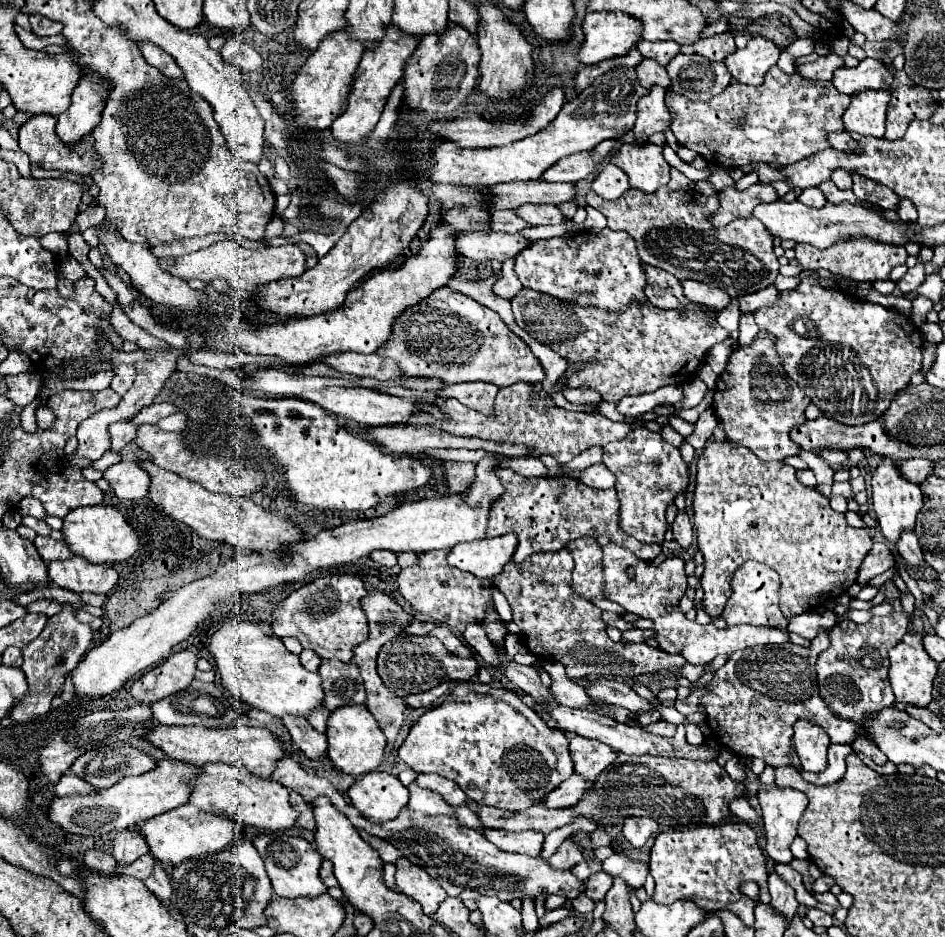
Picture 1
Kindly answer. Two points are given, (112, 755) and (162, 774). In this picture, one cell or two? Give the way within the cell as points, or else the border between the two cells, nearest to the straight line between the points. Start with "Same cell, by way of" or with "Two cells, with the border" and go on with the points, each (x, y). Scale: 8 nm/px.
Two cells, with the border (99, 789), (114, 786), (122, 778), (139, 776), (150, 772), (150, 770), (156, 768), (157, 760)

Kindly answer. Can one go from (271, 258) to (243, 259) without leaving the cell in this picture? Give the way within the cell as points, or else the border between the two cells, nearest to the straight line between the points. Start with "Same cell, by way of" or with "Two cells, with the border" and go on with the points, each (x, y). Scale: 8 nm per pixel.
Same cell, by way of (256, 259)

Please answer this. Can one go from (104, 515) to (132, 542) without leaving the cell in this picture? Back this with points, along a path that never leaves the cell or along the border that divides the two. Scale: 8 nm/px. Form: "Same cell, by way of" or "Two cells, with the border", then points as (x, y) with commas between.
Same cell, by way of (113, 535)

